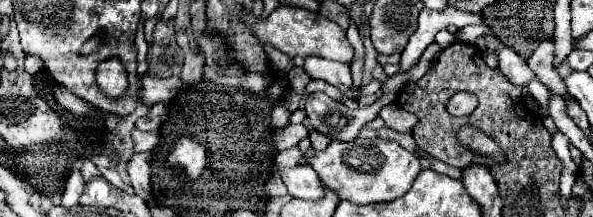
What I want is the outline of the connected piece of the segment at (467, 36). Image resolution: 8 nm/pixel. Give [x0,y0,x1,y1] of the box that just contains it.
[457,24,489,44]

